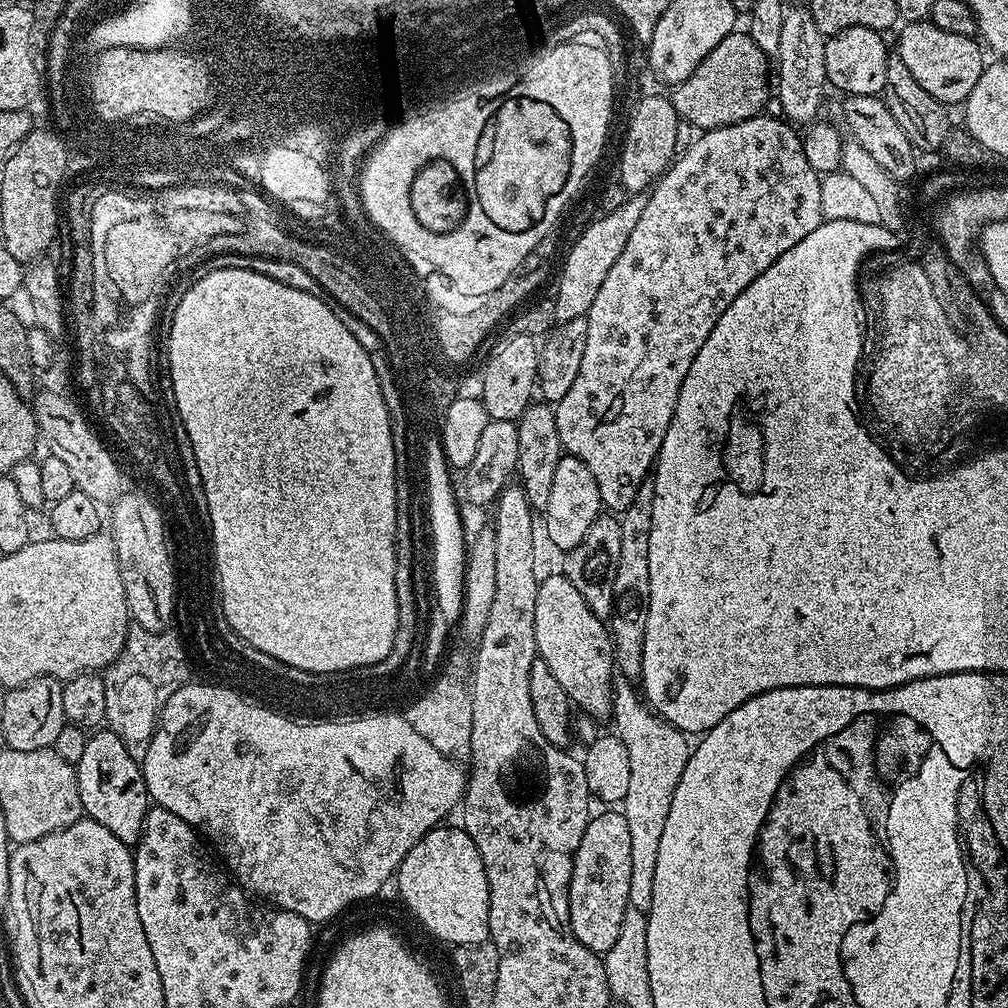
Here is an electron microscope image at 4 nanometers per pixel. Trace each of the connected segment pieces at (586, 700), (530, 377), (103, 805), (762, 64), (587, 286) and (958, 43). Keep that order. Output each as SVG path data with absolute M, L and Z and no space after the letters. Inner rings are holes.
M563 574L543 577L538 586L538 602L534 602L534 638L539 659L550 666L554 678L562 690L566 690L569 700L581 713L589 717L612 715L612 675L614 673L614 653L612 651L612 637L605 621L596 617L594 610L586 606L586 598L578 594L574 582L570 582Z
M505 335L500 345L488 356L484 364L484 377L478 380L478 398L490 420L519 420L537 395L536 375L540 350L531 336Z
M96 730L88 736L85 753L79 759L76 770L79 780L79 798L87 819L97 820L114 838L123 844L134 846L140 840L144 818L148 815L150 797L144 781L141 761L126 754L126 746L118 734L110 730Z
M734 30L699 63L690 77L678 84L670 99L680 118L699 131L736 125L759 115L770 96L770 60L744 30Z
M629 195L624 204L618 206L618 210L600 214L593 224L588 224L581 230L580 237L573 242L572 249L569 250L568 257L560 268L560 281L557 282L554 292L557 321L565 322L579 316L587 317L590 306L594 306L594 298L606 274L610 274L610 266L618 262L618 254L622 254L626 242L630 242L630 233L638 223L642 210L646 210L647 201L647 195Z
M927 19L905 23L901 28L900 41L894 44L894 48L899 52L902 62L906 62L910 74L914 74L918 86L922 86L926 94L930 94L945 106L963 105L970 90L974 90L978 78L984 73L985 49L973 37L942 30Z

